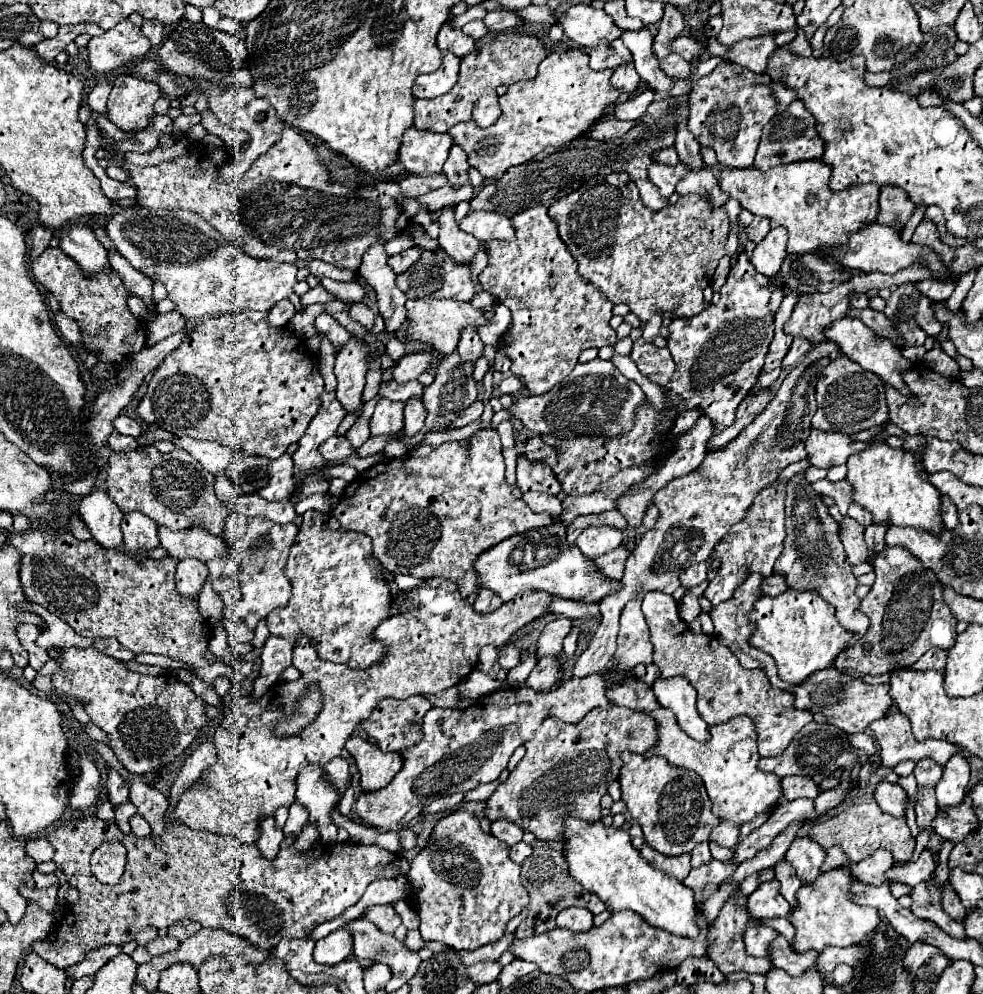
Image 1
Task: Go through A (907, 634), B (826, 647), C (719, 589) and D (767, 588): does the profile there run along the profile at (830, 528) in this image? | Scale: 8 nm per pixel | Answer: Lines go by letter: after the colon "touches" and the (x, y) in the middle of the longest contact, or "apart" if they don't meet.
A: touches (865, 615)
B: touches (828, 604)
C: touches (784, 526)
D: touches (783, 577)

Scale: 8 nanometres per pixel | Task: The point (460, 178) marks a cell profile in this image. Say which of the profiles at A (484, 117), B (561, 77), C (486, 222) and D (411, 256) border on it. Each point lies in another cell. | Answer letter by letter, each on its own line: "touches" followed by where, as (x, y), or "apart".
A: apart
B: touches (464, 152)
C: apart
D: apart

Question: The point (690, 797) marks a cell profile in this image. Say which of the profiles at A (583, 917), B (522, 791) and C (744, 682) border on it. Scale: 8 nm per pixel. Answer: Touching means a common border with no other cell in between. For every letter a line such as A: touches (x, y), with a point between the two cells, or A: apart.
A: apart
B: touches (622, 760)
C: apart

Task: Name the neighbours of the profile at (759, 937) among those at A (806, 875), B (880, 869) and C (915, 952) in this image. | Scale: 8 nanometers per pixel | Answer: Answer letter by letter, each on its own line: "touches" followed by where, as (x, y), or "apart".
A: apart
B: apart
C: apart

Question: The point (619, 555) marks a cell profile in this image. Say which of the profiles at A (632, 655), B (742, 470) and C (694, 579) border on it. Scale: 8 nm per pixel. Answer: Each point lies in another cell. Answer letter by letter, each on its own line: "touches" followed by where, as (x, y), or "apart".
A: apart
B: touches (625, 564)
C: apart

